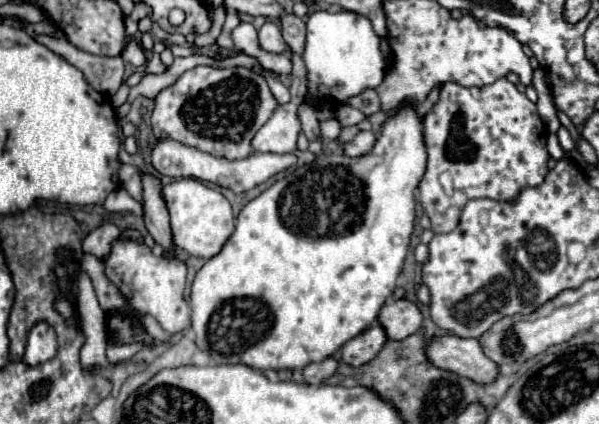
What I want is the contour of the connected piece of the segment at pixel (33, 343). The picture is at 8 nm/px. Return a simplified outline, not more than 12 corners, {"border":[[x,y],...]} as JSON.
{"border":[[36,325],[22,363],[36,367],[58,351],[50,325]]}

